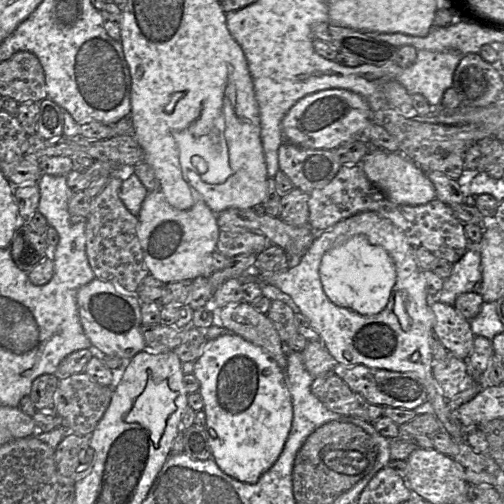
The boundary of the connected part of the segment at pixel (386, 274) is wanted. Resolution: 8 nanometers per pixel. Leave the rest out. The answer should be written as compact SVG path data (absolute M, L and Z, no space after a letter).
M364 235L353 236L328 250L321 259L319 274L324 293L332 303L361 315L380 313L396 282L396 268L389 253L372 245Z

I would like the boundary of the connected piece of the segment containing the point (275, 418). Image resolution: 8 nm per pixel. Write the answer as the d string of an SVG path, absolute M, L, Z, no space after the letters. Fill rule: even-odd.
M229 333L204 344L202 354L194 362L193 374L200 383L211 458L225 474L243 483L255 484L280 456L292 426L292 397L285 371L261 347ZM267 369L271 374L265 376L263 372Z

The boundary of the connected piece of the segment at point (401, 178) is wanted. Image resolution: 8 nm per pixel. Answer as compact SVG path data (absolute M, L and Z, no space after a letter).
M371 149L359 165L369 181L395 203L416 206L427 204L436 198L435 188L425 172L399 152Z

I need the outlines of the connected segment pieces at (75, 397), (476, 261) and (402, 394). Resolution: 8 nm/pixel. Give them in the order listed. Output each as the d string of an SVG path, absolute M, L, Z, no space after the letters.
M85 372L59 379L54 412L68 421L71 434L92 434L107 410L113 388L94 382Z
M472 246L453 264L452 272L444 280L443 288L437 295L437 300L454 305L458 295L472 291L475 283L481 279L481 255L478 246Z
M336 364L333 372L337 374L355 392L367 401L381 407L415 410L427 400L424 383L414 372L395 372L386 369L369 368L362 364Z

